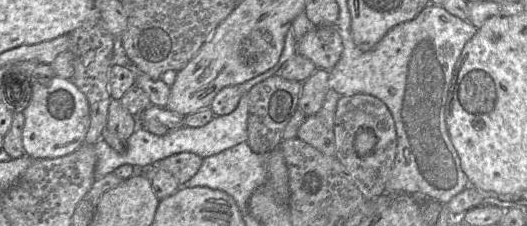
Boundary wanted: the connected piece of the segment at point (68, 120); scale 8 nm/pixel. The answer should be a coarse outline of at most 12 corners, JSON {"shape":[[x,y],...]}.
{"shape":[[55,75],[35,83],[23,147],[55,159],[84,145],[86,96]]}

